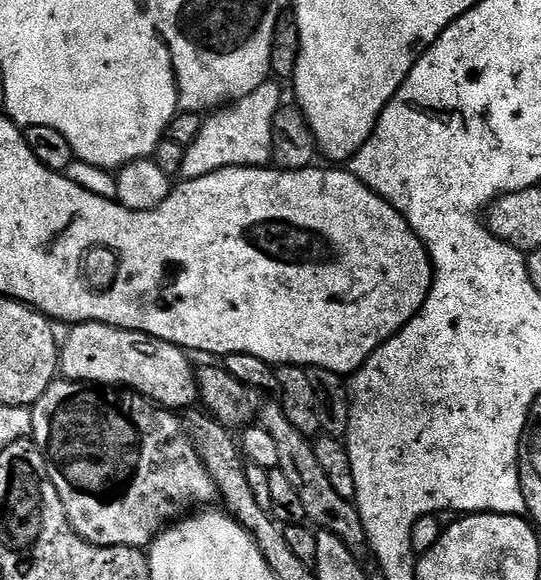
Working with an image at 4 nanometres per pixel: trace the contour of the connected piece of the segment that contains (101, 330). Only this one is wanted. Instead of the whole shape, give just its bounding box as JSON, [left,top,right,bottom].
[59,324,200,410]

